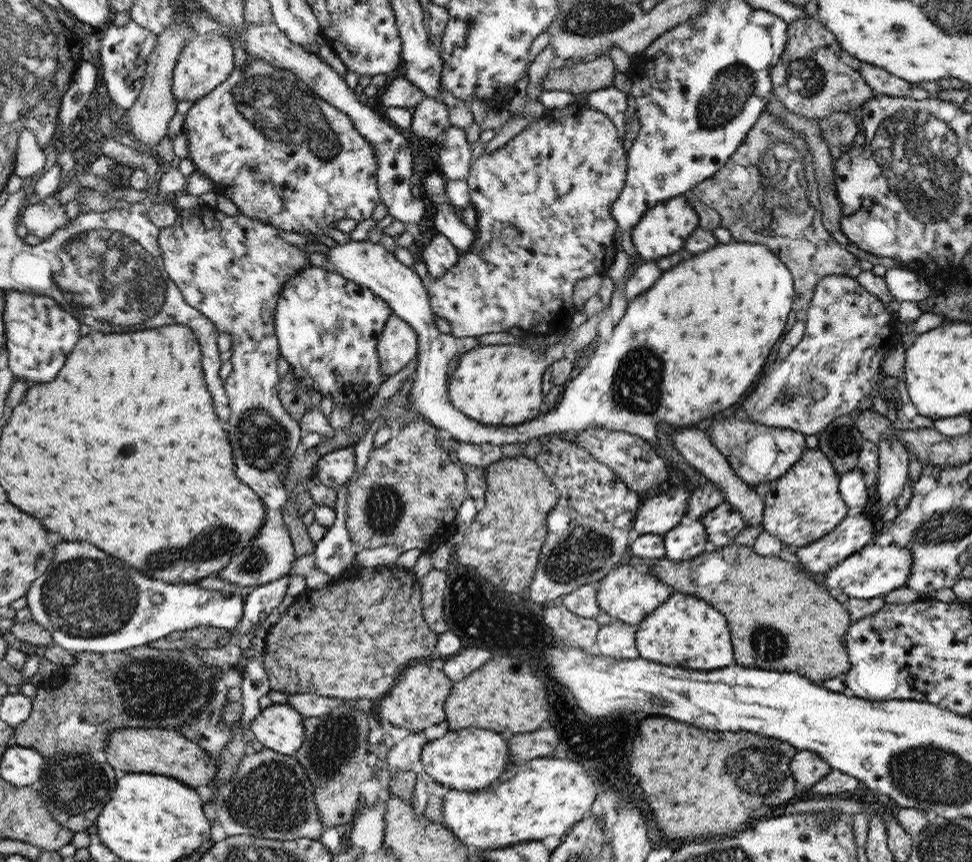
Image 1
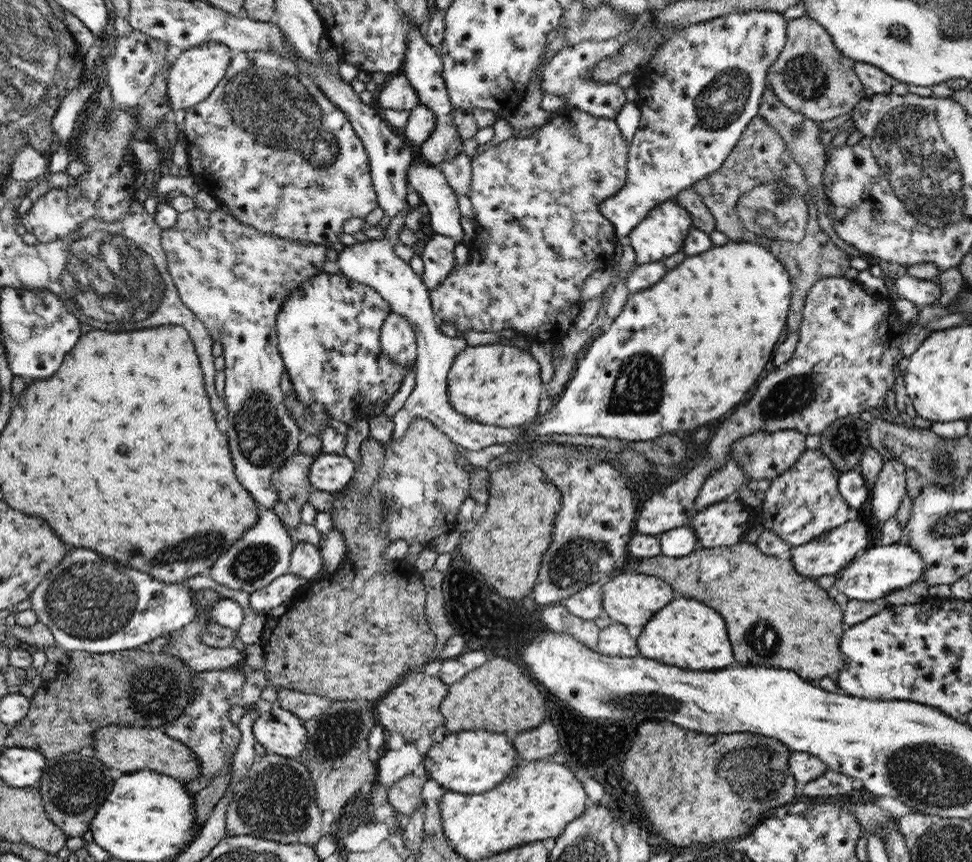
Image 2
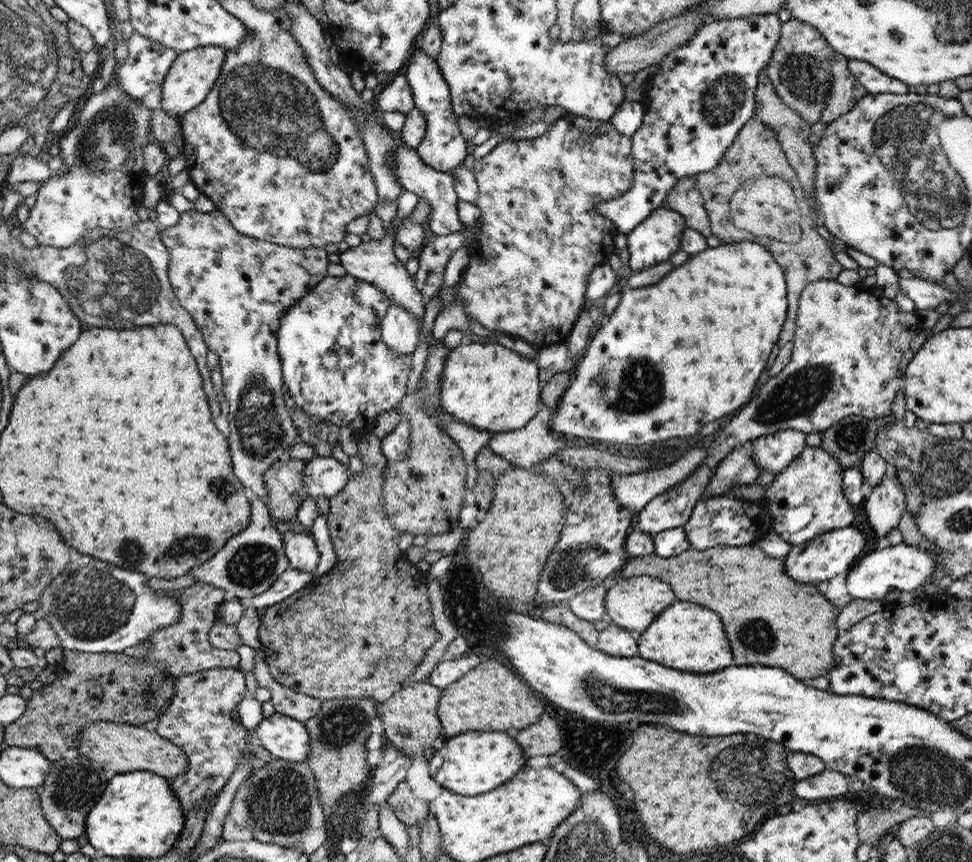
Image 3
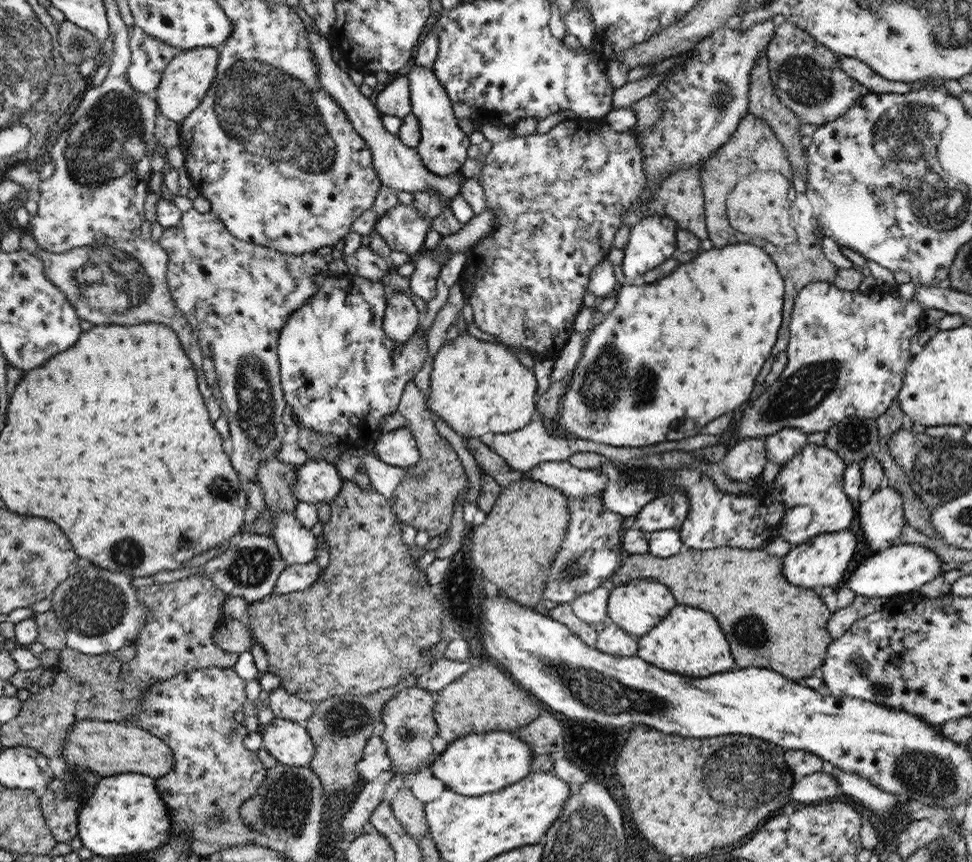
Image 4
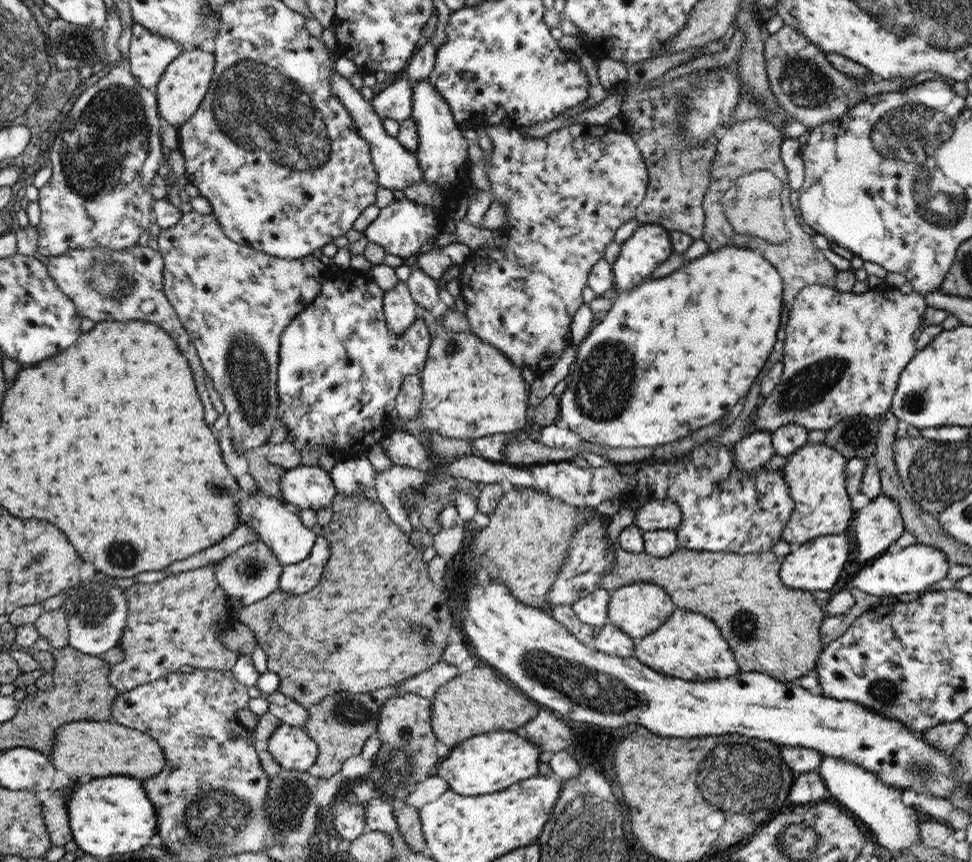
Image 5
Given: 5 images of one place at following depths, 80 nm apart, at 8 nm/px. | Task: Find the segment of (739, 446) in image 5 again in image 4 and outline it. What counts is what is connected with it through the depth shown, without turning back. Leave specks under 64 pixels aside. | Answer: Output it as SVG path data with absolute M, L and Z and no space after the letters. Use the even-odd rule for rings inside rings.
M763 437L738 441L727 449L722 467L730 480L750 480L760 477L767 462L767 450Z

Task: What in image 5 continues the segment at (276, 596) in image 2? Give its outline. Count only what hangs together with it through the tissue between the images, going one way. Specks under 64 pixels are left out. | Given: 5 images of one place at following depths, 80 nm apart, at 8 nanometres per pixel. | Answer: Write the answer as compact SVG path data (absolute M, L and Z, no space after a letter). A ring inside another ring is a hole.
M321 535L317 536L314 547L304 560L283 566L279 588L292 594L310 592L322 578L330 555L329 543Z

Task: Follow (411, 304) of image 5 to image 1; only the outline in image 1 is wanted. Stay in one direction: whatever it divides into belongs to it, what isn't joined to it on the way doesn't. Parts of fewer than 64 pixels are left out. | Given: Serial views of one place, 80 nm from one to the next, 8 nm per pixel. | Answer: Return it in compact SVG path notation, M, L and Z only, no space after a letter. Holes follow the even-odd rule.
M392 314L379 338L378 353L381 371L388 378L400 372L417 357L418 335L405 320Z

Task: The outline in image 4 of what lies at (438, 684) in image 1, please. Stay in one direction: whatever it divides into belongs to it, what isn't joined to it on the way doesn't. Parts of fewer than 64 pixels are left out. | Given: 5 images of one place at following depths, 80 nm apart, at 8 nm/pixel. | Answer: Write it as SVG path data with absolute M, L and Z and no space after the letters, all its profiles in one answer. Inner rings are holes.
M412 686L402 688L396 696L392 696L384 705L384 732L381 740L386 742L386 754L392 759L391 768L396 773L395 778L416 771L418 766L432 764L433 738L438 735L439 727L435 721L436 694L423 687Z

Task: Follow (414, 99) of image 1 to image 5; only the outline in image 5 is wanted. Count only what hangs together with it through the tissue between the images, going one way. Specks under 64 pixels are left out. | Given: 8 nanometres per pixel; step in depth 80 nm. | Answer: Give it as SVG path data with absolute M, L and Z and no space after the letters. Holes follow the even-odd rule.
M398 78L370 101L380 118L392 118L396 122L407 120L414 112L412 83Z

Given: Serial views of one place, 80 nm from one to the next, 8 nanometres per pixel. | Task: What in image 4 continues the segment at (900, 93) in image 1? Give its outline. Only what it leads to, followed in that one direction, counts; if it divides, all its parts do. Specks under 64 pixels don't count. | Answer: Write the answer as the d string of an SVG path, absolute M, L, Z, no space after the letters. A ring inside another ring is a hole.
M837 55L842 70L855 78L860 84L868 87L874 93L907 93L910 91L910 83L894 82L880 76L877 72L872 71L864 62L860 60Z

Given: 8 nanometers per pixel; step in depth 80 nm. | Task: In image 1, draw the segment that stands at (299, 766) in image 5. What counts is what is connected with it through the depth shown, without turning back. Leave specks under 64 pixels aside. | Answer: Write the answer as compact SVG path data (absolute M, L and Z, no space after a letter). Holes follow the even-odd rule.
M273 703L250 723L253 736L265 748L278 754L295 756L303 746L306 727L303 715L288 703Z

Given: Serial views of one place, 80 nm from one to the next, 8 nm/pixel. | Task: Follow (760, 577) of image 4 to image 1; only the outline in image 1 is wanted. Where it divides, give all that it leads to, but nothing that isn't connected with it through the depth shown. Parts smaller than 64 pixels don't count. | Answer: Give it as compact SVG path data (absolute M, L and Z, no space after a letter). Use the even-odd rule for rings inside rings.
M733 542L722 548L711 548L685 561L676 562L664 556L650 568L656 570L660 582L671 586L674 592L702 598L726 616L732 632L734 660L738 664L776 672L797 672L818 684L829 678L842 678L848 672L851 664L845 649L845 634L852 623L849 612L835 599L834 593L826 586L822 588L816 584L809 574L799 570L792 562L778 556L760 556L752 547Z

